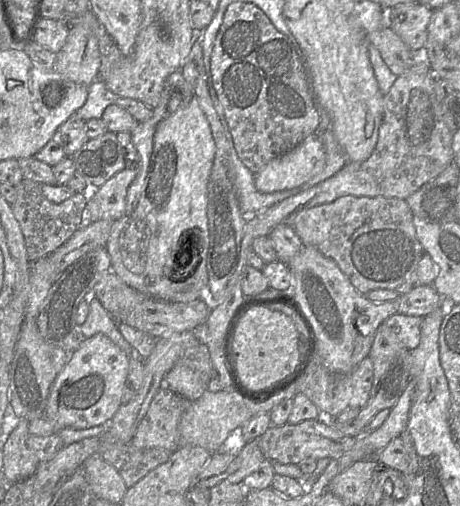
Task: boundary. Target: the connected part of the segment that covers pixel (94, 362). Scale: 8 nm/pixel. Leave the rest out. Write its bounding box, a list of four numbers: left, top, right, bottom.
[46,333,129,428]

